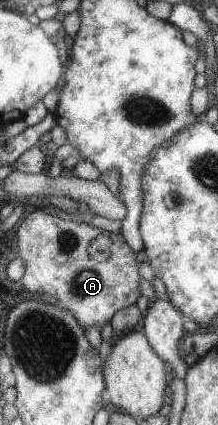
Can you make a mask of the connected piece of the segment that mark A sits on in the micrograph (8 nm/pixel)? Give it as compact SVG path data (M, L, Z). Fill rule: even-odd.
M37 208L26 216L18 228L16 238L18 256L25 258L27 264L27 272L20 282L23 290L28 290L31 294L45 294L51 298L56 296L58 300L54 304L59 304L67 312L73 312L87 328L103 328L121 308L137 304L143 294L138 252L129 246L123 234L103 230L89 223L64 220L61 213Z

